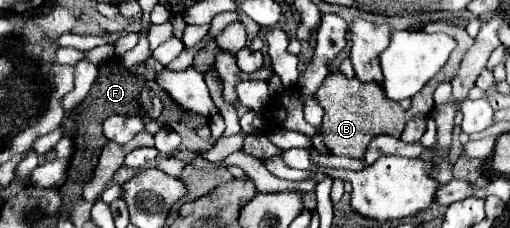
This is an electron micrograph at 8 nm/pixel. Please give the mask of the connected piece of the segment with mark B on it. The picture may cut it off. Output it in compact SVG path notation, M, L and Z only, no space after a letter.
M433 21L427 23L423 27L423 31L430 33L433 29L441 30L447 35L453 35L457 39L457 49L453 51L453 55L449 57L449 63L421 89L421 95L413 97L413 105L411 109L403 111L401 105L397 101L391 101L385 97L383 87L377 83L359 83L357 79L347 79L341 73L329 73L323 81L323 85L317 91L317 101L321 103L321 107L325 109L323 115L323 137L325 137L325 145L335 153L335 155L347 155L347 157L361 157L365 153L365 147L369 145L369 141L375 135L387 133L393 137L399 137L405 123L409 119L413 119L415 115L419 117L427 117L433 111L433 93L437 89L439 83L443 81L453 81L457 75L457 69L461 65L461 59L465 55L465 51L473 45L473 39L467 35L467 31L461 25L453 25L447 21Z

